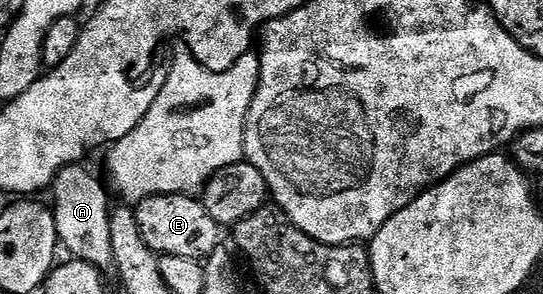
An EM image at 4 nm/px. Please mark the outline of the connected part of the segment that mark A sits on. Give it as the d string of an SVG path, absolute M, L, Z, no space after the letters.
M97 179L93 184L52 184L51 194L57 239L64 251L66 248L72 259L94 264L102 270L108 269L113 262L109 225L111 203L109 204L109 196L105 193L104 183Z

